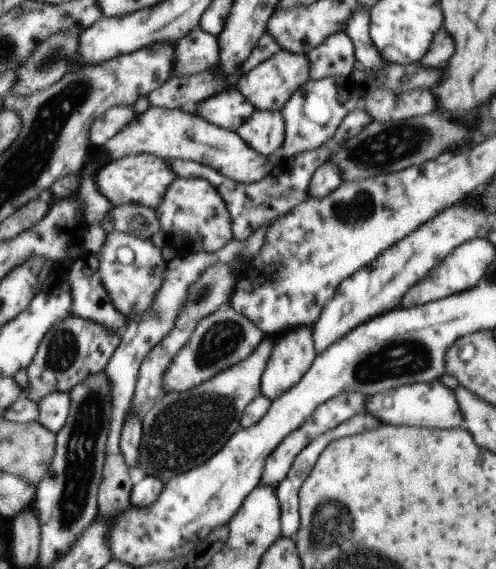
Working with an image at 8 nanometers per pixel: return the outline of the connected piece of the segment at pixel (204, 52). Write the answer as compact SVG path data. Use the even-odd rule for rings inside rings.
M194 28L175 43L174 76L189 76L217 67L219 46L217 37Z

